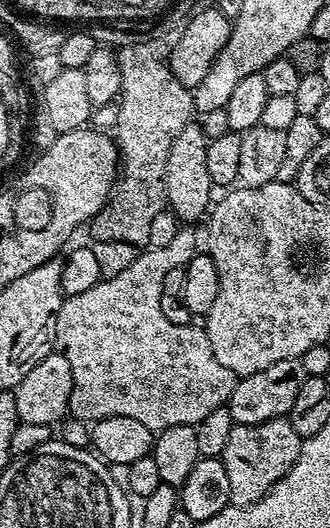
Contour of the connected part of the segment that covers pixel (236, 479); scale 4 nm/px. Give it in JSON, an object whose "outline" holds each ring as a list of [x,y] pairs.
{"outline":[[[288,418],[268,420],[258,424],[234,424],[231,438],[221,451],[219,459],[227,470],[227,479],[231,485],[233,504],[254,504],[263,498],[275,482],[279,482],[295,466],[301,453],[303,437],[295,434]]]}

